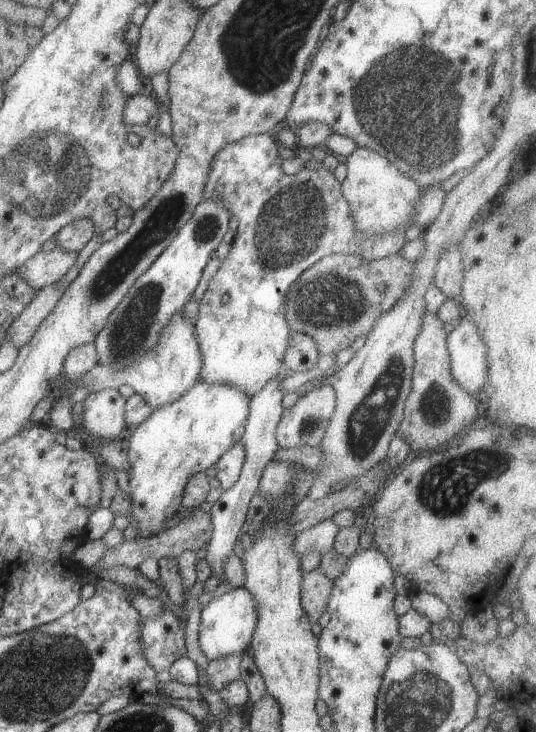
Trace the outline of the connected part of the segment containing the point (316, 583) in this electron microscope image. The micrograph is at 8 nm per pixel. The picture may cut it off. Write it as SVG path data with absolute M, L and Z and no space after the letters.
M322 571L305 574L301 582L301 605L311 624L327 611L327 604L333 589L333 582Z

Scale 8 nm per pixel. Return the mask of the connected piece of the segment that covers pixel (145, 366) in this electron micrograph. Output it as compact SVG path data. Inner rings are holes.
M180 310L162 328L160 338L154 344L154 348L148 350L146 354L142 354L142 358L138 358L132 366L126 366L124 370L115 370L114 367L106 368L106 366L96 365L78 379L70 379L62 374L56 380L52 380L51 395L53 398L62 396L62 394L68 394L72 397L78 386L84 386L86 390L92 393L111 388L118 389L122 385L127 385L134 390L135 394L140 394L154 411L164 404L176 402L180 396L186 394L190 390L190 386L199 380L203 364L198 336L196 336L196 324L185 319L184 311Z

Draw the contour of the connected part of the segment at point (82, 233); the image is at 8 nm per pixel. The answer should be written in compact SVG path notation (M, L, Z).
M77 219L64 226L56 235L56 245L63 252L78 255L81 250L96 238L95 227L90 220Z

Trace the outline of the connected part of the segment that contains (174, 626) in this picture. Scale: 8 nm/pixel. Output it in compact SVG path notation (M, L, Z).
M164 610L158 617L144 617L142 624L144 654L156 672L168 670L173 662L187 656L185 624L170 610Z

